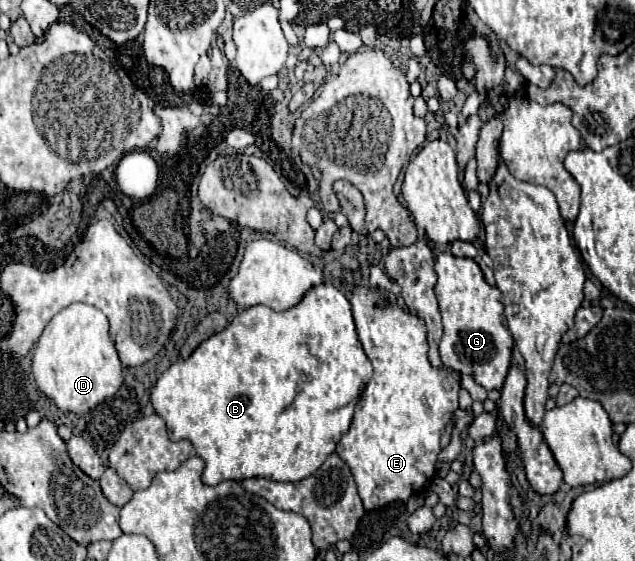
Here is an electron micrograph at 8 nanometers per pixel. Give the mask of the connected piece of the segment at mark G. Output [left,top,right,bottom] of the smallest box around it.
[436,253,512,389]

